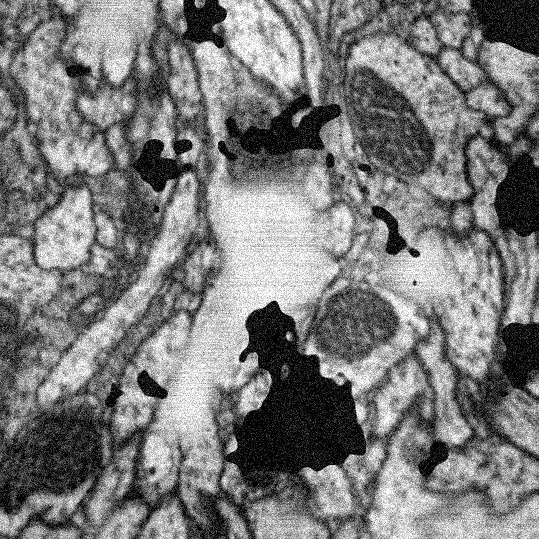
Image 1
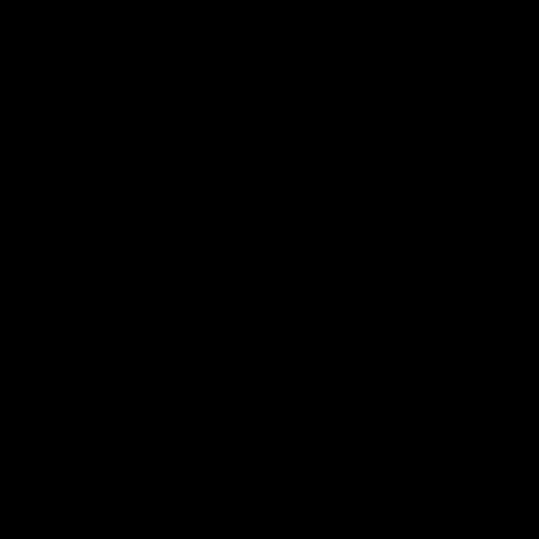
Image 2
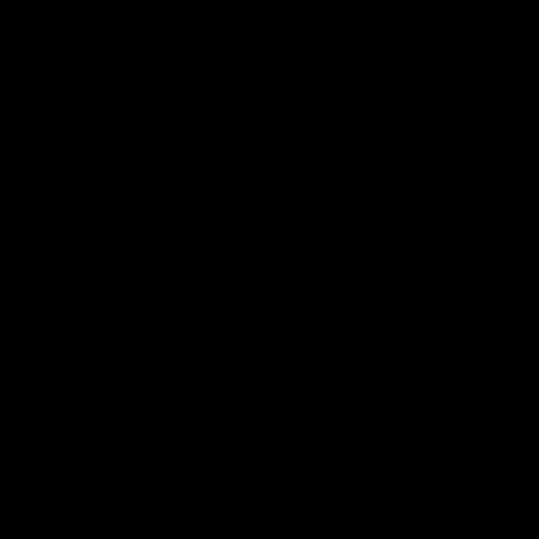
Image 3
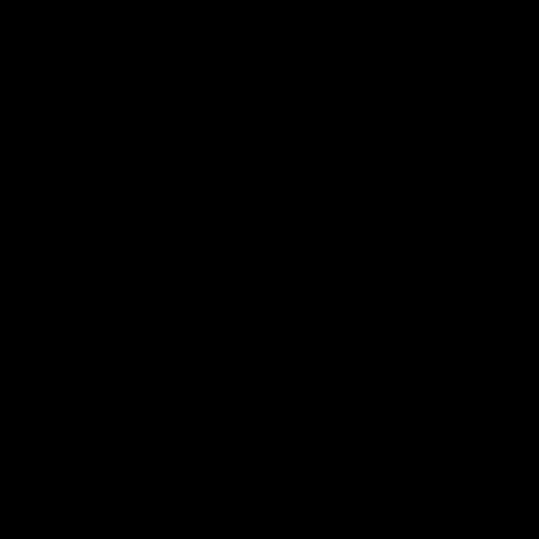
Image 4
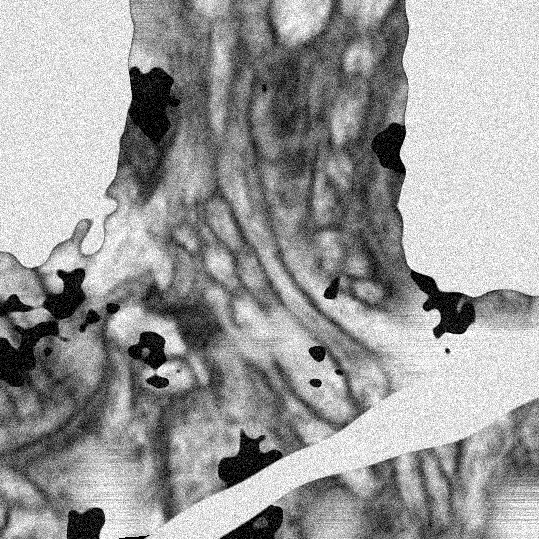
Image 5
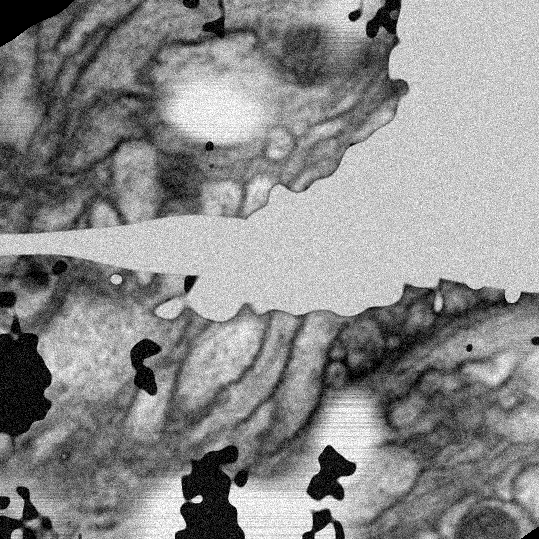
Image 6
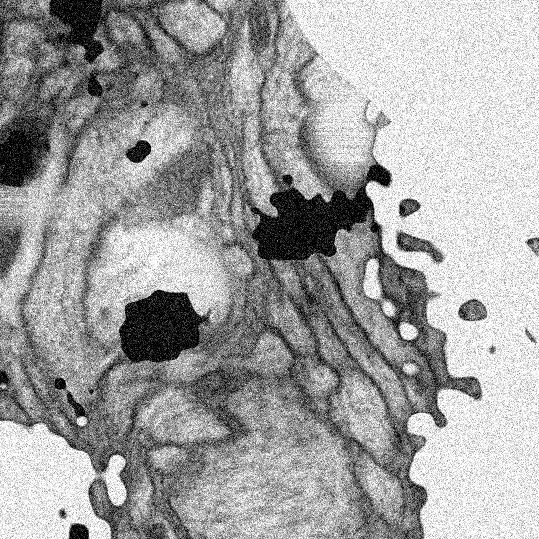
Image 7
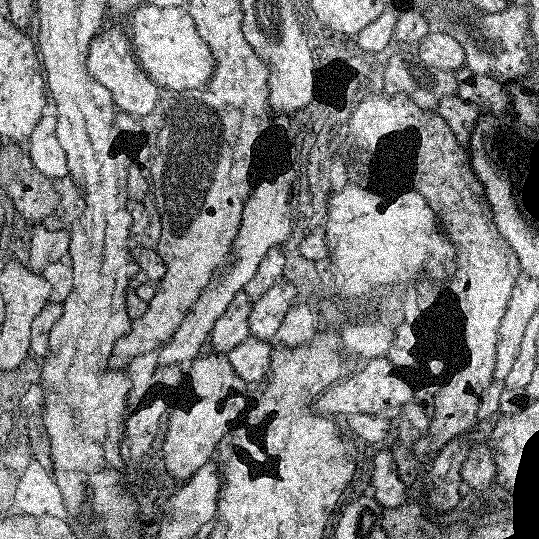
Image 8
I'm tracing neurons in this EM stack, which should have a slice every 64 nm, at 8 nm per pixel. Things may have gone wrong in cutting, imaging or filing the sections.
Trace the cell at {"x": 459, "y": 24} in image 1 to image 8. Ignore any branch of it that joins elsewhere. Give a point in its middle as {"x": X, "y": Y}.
{"x": 438, "y": 50}

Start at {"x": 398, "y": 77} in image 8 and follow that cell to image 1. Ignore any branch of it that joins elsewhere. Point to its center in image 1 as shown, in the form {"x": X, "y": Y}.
{"x": 425, "y": 40}

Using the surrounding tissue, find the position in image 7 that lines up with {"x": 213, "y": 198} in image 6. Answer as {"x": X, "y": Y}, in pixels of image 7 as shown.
{"x": 267, "y": 363}

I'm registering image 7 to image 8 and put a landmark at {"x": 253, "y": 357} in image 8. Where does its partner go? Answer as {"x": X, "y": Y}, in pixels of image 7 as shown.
{"x": 319, "y": 381}

